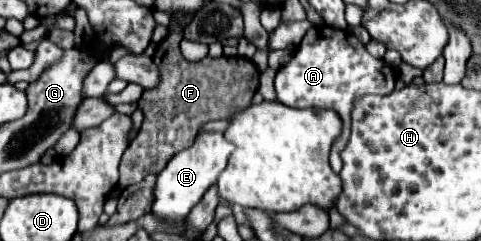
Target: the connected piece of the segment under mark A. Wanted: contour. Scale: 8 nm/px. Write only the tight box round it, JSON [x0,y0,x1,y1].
[275,25,397,173]

